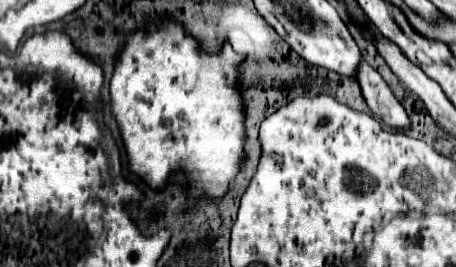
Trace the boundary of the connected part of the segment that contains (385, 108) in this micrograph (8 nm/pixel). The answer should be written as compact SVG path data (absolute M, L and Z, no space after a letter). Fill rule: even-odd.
M362 62L358 70L358 84L362 88L362 94L370 112L378 120L382 120L386 126L396 128L396 130L408 130L412 126L404 106L392 94L384 78L366 62Z

